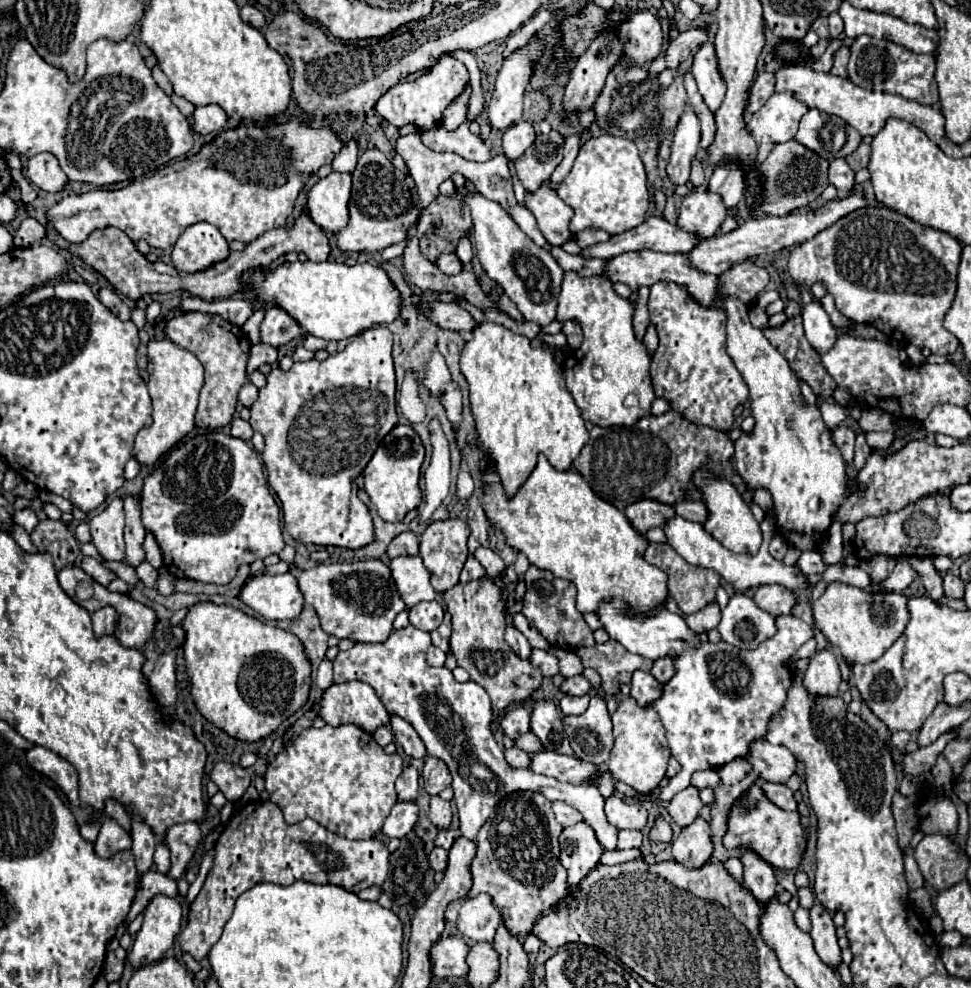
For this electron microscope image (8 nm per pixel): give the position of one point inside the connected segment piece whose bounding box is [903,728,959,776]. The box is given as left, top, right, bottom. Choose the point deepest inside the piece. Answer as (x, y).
(924, 759)

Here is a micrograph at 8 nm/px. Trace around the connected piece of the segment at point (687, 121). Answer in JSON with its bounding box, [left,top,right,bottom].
[667,110,701,186]

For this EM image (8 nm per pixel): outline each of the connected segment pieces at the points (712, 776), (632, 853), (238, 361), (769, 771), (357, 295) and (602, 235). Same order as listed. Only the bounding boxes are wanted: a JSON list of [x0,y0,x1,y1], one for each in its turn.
[[691,769,719,788],[601,848,640,864],[165,312,251,428],[747,740,797,782],[243,262,401,340],[575,228,611,249]]

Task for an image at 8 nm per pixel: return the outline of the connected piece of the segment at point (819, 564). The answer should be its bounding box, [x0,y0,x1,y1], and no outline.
[797,550,827,574]

